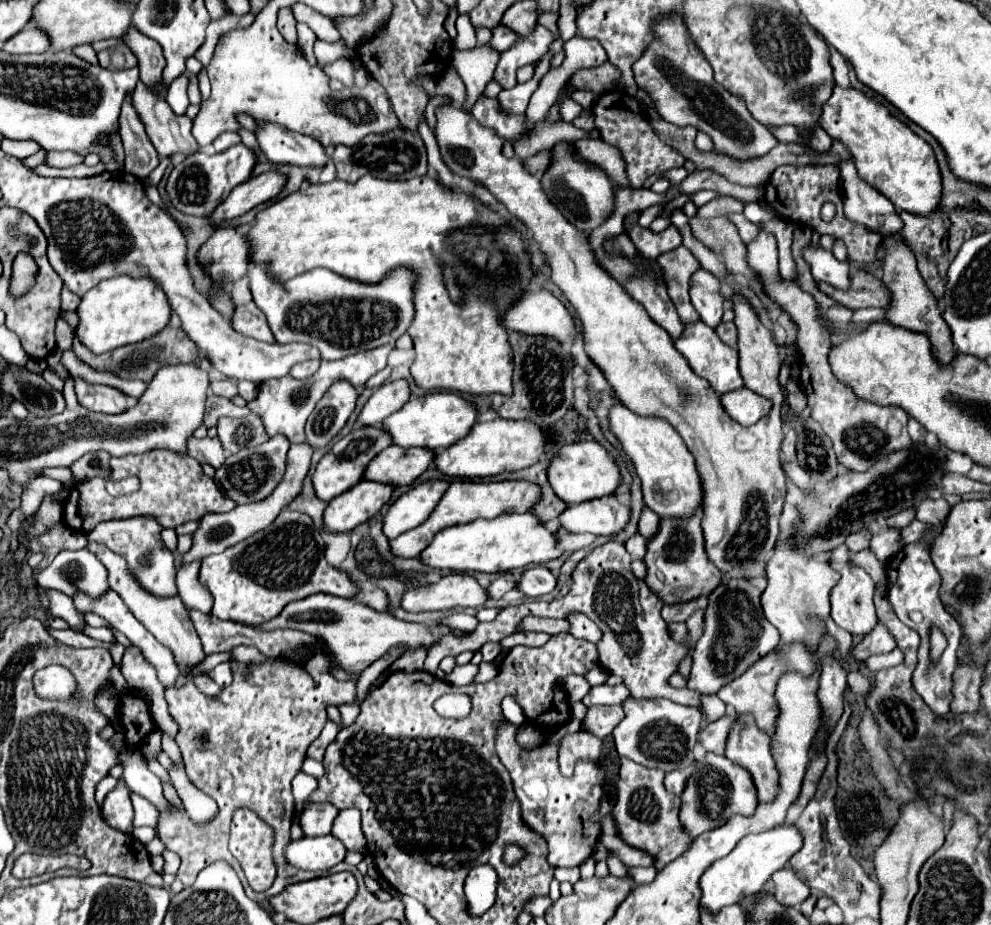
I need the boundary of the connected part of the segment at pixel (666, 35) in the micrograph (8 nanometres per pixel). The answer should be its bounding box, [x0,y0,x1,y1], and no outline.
[632,16,779,158]

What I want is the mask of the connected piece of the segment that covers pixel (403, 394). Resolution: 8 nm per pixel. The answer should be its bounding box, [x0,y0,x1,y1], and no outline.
[357,380,409,426]

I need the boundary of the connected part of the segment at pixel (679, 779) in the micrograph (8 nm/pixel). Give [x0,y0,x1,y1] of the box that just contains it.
[665,770,685,794]

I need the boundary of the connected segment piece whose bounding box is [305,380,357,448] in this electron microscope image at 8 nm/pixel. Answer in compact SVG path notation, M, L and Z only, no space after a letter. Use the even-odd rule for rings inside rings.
M337 380L319 400L317 408L307 420L307 440L313 448L323 448L329 444L339 430L345 426L347 418L355 410L357 390L347 380Z

